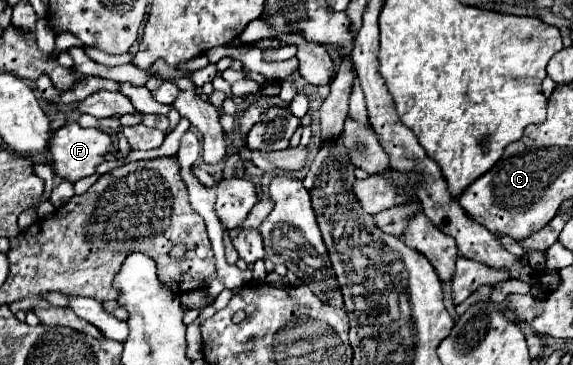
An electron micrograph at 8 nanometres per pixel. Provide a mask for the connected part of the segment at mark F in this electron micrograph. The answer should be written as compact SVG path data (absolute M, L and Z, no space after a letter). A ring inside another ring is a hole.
M66 123L58 131L54 131L50 141L50 161L54 163L54 171L58 177L66 177L70 183L88 177L96 171L98 165L106 161L106 155L112 151L114 139L110 133L100 129L84 129L78 123Z

